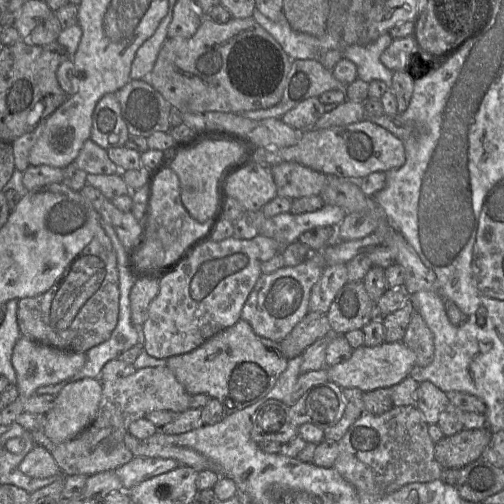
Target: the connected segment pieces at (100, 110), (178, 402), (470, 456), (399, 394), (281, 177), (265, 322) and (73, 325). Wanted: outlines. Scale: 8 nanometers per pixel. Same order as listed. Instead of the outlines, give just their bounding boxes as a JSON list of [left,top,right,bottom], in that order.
[[90,93,130,150],[30,366,190,476],[434,427,492,469],[363,376,419,415],[272,162,327,200],[241,251,324,342],[18,226,119,353]]

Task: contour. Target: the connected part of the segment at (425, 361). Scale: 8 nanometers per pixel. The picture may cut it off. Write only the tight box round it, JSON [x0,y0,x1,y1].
[402,311,433,367]

